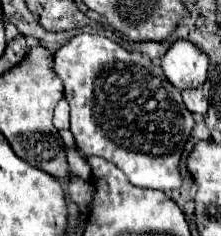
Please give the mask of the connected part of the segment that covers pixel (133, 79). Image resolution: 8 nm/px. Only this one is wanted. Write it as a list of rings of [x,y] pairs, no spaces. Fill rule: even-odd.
[[[83,32],[55,52],[55,72],[63,80],[65,98],[73,114],[71,132],[75,136],[77,150],[85,158],[101,156],[111,160],[119,170],[125,172],[131,184],[141,188],[163,190],[167,194],[181,188],[183,178],[179,172],[179,160],[195,120],[183,106],[179,90],[165,78],[159,66],[153,66],[149,56],[143,56],[141,52],[129,52],[107,36]]]

